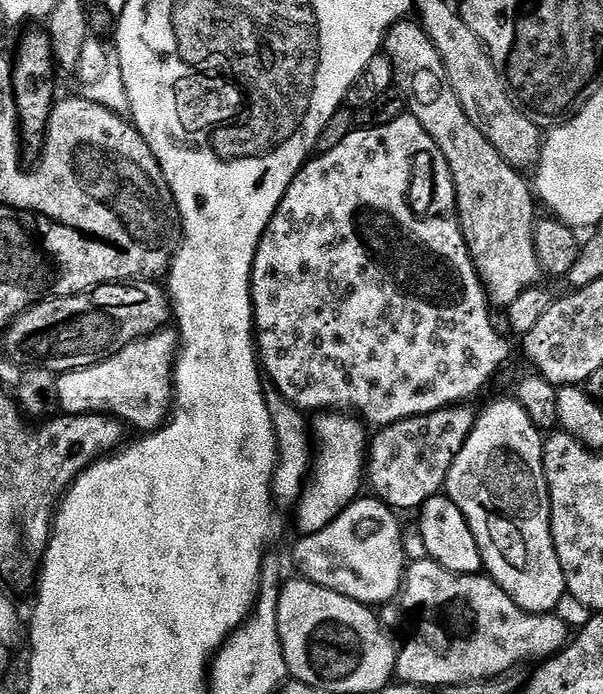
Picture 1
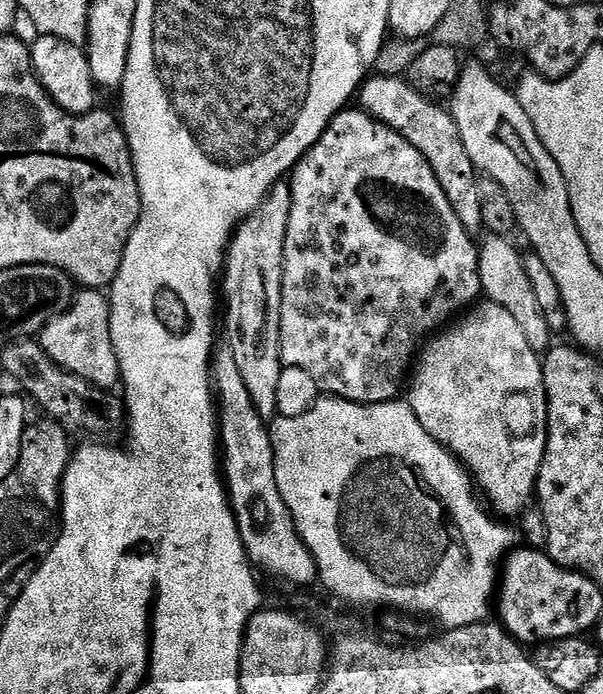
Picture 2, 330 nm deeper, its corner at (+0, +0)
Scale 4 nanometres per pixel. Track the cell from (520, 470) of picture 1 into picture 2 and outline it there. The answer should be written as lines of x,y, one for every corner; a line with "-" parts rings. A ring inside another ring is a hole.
480,302
468,315
457,319
423,345
406,388
406,403
414,410
418,422
422,422
426,434
433,436
468,469
491,511
497,517
509,518
526,511
528,503
531,500
533,503
536,496
536,480
540,476
548,437
544,366
526,334
522,334
522,326
518,326
518,321
502,310
502,306

